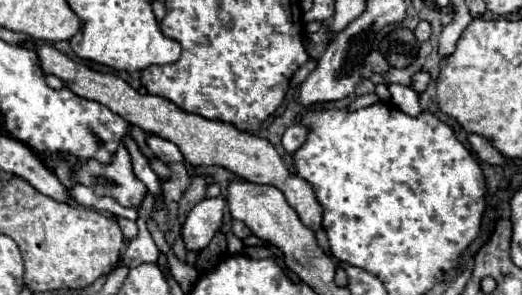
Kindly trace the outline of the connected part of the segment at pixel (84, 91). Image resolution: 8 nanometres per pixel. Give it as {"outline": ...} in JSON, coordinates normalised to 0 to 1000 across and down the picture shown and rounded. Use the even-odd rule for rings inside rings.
{"outline":[[[52,142],[44,156],[59,163],[75,183],[79,231],[82,231],[86,251],[113,258],[125,278],[125,292],[136,312],[144,312],[148,325],[159,325],[167,339],[182,339],[182,346],[205,359],[220,386],[236,393],[243,414],[270,427],[278,447],[293,447],[293,454],[301,454],[316,475],[328,475],[331,488],[343,495],[343,508],[351,515],[351,529],[362,556],[370,556],[370,563],[416,556],[416,563],[443,576],[446,590],[454,590],[466,610],[477,610],[477,617],[489,617],[489,624],[531,631],[546,658],[550,685],[569,712],[577,753],[596,780],[615,780],[619,705],[611,698],[596,624],[584,617],[580,603],[565,597],[565,590],[554,590],[554,576],[550,576],[546,549],[538,542],[534,515],[508,468],[496,468],[489,454],[443,434],[443,420],[420,420],[416,407],[389,407],[389,393],[366,393],[362,380],[351,380],[343,359],[328,353],[324,339],[312,339],[312,325],[289,325],[289,319],[274,325],[262,305],[255,305],[228,258],[182,244],[182,237],[174,237],[159,217],[132,203],[125,183],[117,183],[113,169],[90,156],[90,149]]]}

